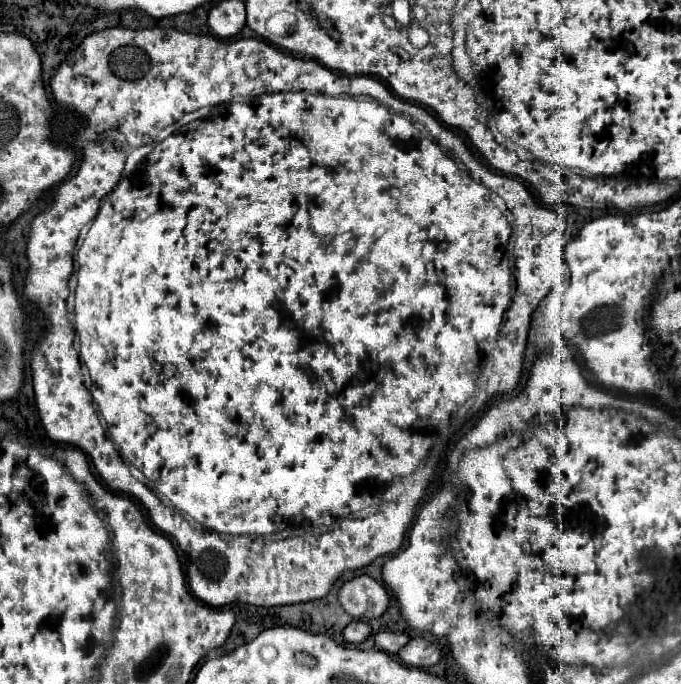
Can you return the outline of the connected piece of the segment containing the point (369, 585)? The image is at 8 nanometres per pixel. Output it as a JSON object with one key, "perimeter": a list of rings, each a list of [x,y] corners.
{"perimeter":[[[360,574],[350,582],[344,582],[338,592],[338,600],[350,616],[360,620],[382,616],[390,606],[390,596],[384,584],[376,582],[366,574]]]}

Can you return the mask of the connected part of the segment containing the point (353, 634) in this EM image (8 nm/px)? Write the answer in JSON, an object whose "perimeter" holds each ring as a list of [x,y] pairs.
{"perimeter":[[[350,622],[344,628],[344,640],[350,644],[360,644],[370,636],[370,632],[372,632],[372,628],[366,622]]]}

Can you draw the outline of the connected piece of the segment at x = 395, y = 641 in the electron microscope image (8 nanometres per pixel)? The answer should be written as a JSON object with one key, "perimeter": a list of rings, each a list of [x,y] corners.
{"perimeter":[[[378,632],[376,634],[376,646],[388,654],[398,654],[408,642],[410,642],[408,634],[396,634],[396,632]]]}

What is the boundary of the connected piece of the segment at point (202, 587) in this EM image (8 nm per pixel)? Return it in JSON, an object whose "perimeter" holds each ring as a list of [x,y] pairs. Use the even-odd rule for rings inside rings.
{"perimeter":[[[122,26],[106,28],[102,32],[88,34],[82,40],[82,44],[74,52],[68,54],[68,58],[58,66],[58,70],[50,78],[50,88],[52,88],[52,96],[54,96],[56,104],[62,106],[66,112],[70,112],[82,124],[80,130],[74,134],[74,142],[82,152],[82,160],[78,164],[76,174],[66,178],[62,184],[58,184],[58,188],[52,194],[52,202],[40,214],[36,214],[36,218],[32,220],[32,230],[30,230],[30,240],[28,240],[30,272],[28,272],[26,282],[24,282],[22,298],[24,296],[26,301],[34,302],[38,316],[45,318],[45,327],[42,327],[42,335],[37,339],[34,354],[32,354],[32,380],[34,380],[36,408],[38,408],[40,420],[42,420],[42,424],[46,428],[46,434],[56,442],[76,446],[78,450],[88,454],[90,460],[92,460],[94,470],[98,472],[98,476],[104,480],[104,484],[110,490],[128,494],[128,496],[136,498],[146,508],[152,524],[160,532],[172,536],[178,542],[180,550],[186,552],[186,556],[188,556],[188,568],[186,568],[188,586],[190,586],[192,594],[200,602],[204,602],[204,604],[208,604],[212,608],[222,608],[222,606],[228,606],[228,604],[234,604],[234,602],[244,602],[244,604],[252,604],[252,606],[284,606],[284,604],[320,600],[330,592],[332,584],[342,576],[342,572],[360,570],[360,568],[372,564],[380,556],[394,554],[404,542],[404,534],[406,534],[406,530],[408,530],[408,526],[410,526],[410,522],[414,518],[416,506],[426,496],[426,490],[434,482],[434,476],[436,478],[438,463],[445,454],[449,439],[457,430],[460,430],[464,422],[481,412],[486,404],[492,402],[494,398],[498,398],[498,396],[515,396],[522,391],[522,378],[524,378],[522,374],[528,374],[529,377],[530,373],[530,370],[524,368],[524,354],[526,354],[532,322],[542,320],[542,330],[550,330],[550,328],[556,326],[554,322],[558,322],[556,318],[560,318],[560,312],[562,312],[562,306],[564,306],[564,295],[569,282],[569,271],[566,258],[564,258],[564,244],[566,244],[566,240],[564,240],[564,220],[556,212],[538,206],[532,192],[520,180],[516,180],[512,176],[506,176],[506,174],[498,174],[498,172],[490,170],[486,164],[482,164],[472,154],[472,150],[468,146],[464,146],[464,140],[452,128],[448,128],[448,126],[444,128],[434,116],[430,116],[428,110],[424,110],[419,105],[402,100],[402,98],[394,95],[376,77],[337,74],[326,68],[326,66],[318,64],[316,60],[298,58],[298,56],[294,56],[294,54],[290,54],[286,50],[278,50],[278,48],[264,40],[258,40],[258,38],[220,40],[220,38],[214,38],[214,36],[186,34],[186,32],[180,32],[176,28],[160,28],[160,26],[156,26],[156,28],[140,28],[140,30],[128,30],[128,28],[122,28]],[[152,142],[158,143],[154,146],[154,150],[140,162],[138,170],[132,176],[124,178],[124,171],[122,172],[122,170],[124,170],[124,162],[126,162],[126,152],[132,150],[132,148],[144,146],[144,144],[152,144]],[[462,165],[466,167],[465,169],[470,176],[464,170],[460,170]],[[92,218],[94,218],[94,222],[90,226],[82,246],[78,249],[80,241],[78,232]],[[382,240],[390,240],[390,244],[386,244],[386,248],[382,248]],[[366,250],[378,252],[378,260],[374,256],[368,256]],[[76,262],[78,263],[78,269],[75,306],[74,310],[69,313],[66,310],[68,278],[77,267]],[[80,364],[83,367],[83,381],[85,378],[92,378],[92,400],[90,400],[91,390],[88,392],[84,382],[82,382]]]}

